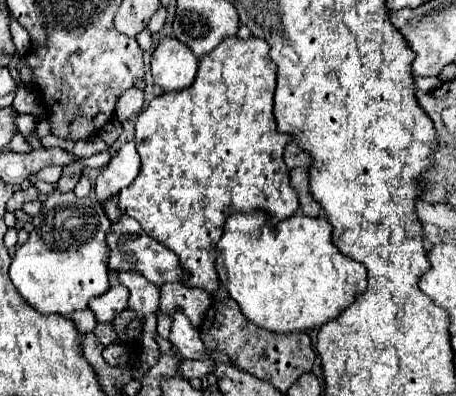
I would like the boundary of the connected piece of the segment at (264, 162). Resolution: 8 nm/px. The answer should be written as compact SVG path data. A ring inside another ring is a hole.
M237 36L233 38L225 38L221 42L221 46L217 46L213 52L205 54L199 60L199 72L195 82L185 88L185 90L177 90L177 92L163 92L161 96L153 98L149 102L149 106L137 116L135 122L135 144L137 144L137 152L141 156L141 172L139 178L133 182L133 186L127 186L125 190L119 192L119 208L123 214L135 218L141 228L155 240L159 240L161 244L165 244L169 250L173 250L179 256L181 266L191 274L189 280L185 280L185 286L195 286L195 288L203 288L209 292L215 292L219 288L219 276L215 272L215 244L219 242L221 234L223 234L223 222L231 212L253 212L253 210L263 210L267 214L271 214L273 222L279 222L283 218L289 218L291 214L295 214L299 210L299 198L295 188L291 186L291 178L289 178L289 168L285 166L283 160L283 152L287 142L291 142L291 134L281 134L275 126L275 116L273 116L273 94L275 94L275 64L269 60L269 44L263 38L255 38L251 36L249 40L241 40Z

